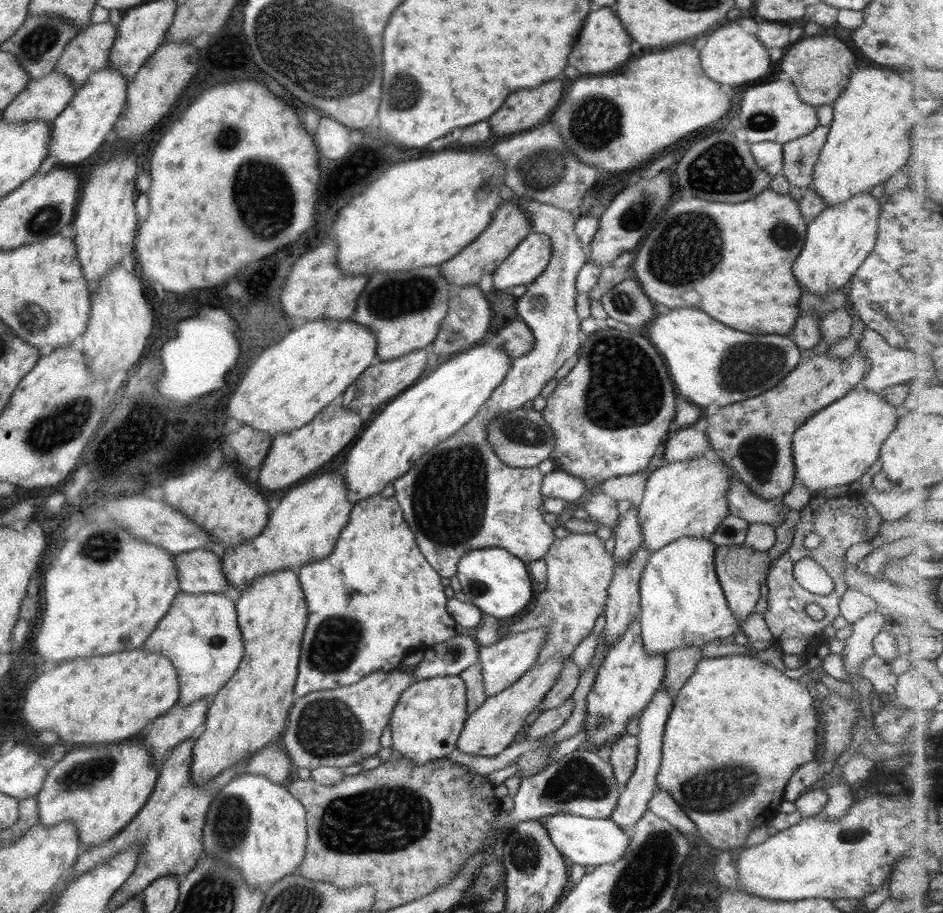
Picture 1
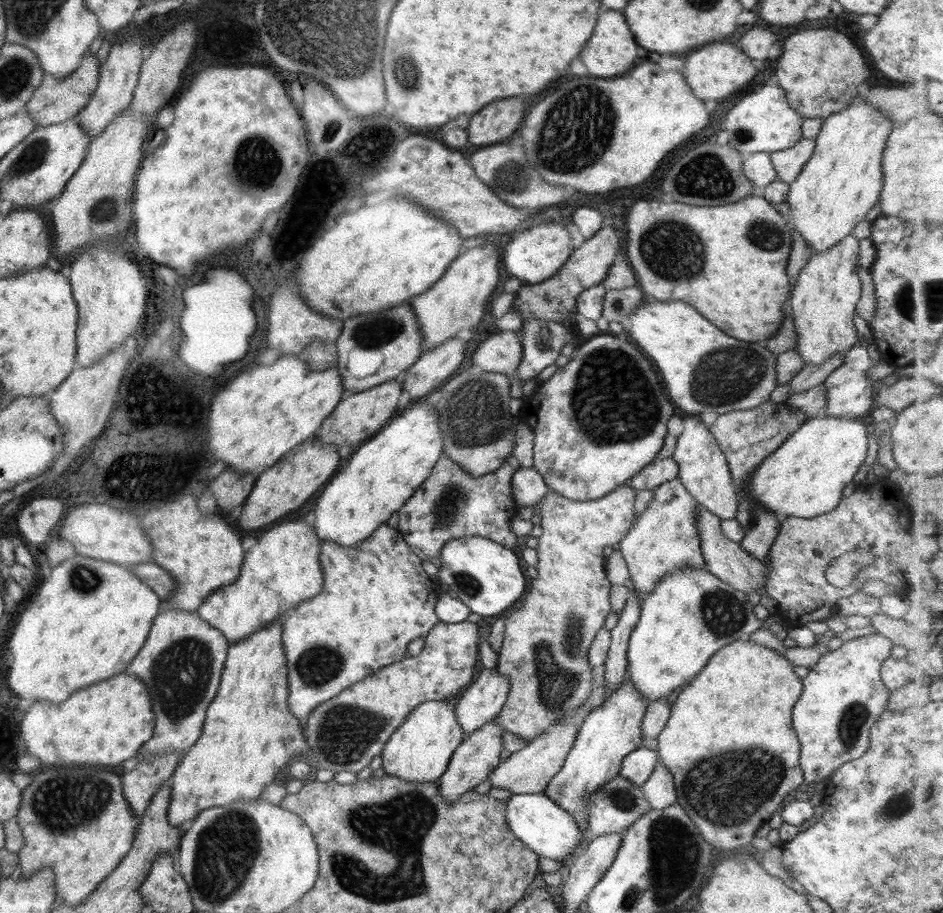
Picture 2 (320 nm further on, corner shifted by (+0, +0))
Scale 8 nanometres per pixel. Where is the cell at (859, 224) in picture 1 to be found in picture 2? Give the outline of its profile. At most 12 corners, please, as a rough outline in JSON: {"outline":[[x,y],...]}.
{"outline":[[859,240],[812,254],[790,308],[805,365],[859,343]]}

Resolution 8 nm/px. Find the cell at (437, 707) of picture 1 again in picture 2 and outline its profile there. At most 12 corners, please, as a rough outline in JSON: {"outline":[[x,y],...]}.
{"outline":[[454,700],[420,703],[384,745],[388,776],[435,782],[464,731]]}

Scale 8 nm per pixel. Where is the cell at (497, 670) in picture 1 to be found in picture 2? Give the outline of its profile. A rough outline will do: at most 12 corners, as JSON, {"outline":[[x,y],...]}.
{"outline":[[484,668],[454,702],[464,738],[497,718],[510,679]]}

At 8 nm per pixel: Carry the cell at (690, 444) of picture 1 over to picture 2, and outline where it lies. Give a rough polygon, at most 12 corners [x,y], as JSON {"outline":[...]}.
{"outline":[[673,457],[655,459],[628,483],[635,490],[654,490],[678,476]]}

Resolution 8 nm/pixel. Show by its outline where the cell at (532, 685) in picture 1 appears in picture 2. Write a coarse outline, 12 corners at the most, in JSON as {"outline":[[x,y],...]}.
{"outline":[[500,720],[464,738],[437,780],[456,801],[500,762]]}

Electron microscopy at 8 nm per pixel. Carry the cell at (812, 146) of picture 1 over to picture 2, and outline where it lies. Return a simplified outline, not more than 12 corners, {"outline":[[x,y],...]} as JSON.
{"outline":[[802,138],[770,153],[777,179],[794,182],[815,149]]}

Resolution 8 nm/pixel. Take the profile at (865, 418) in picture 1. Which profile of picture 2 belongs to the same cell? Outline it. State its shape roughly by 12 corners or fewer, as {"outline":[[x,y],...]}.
{"outline":[[815,416],[769,453],[747,494],[778,518],[834,510],[866,425]]}

